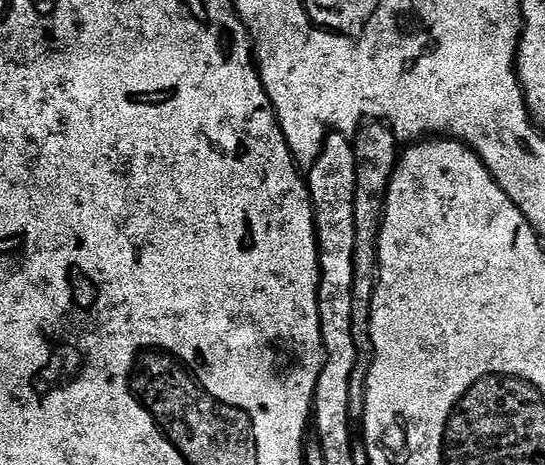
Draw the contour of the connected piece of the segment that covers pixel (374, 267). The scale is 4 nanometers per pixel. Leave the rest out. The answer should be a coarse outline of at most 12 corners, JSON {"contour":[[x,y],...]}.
{"contour":[[369,121],[354,135],[354,348],[350,416],[363,419],[380,226],[402,153]]}

